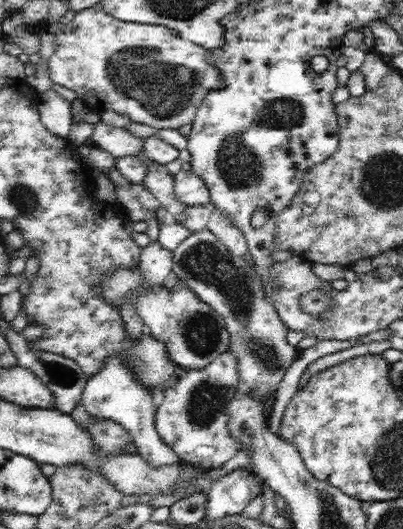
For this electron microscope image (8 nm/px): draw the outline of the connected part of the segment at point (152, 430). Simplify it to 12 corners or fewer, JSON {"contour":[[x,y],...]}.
{"contour":[[118,360],[88,380],[81,404],[129,433],[154,465],[180,459],[155,426],[150,396]]}

